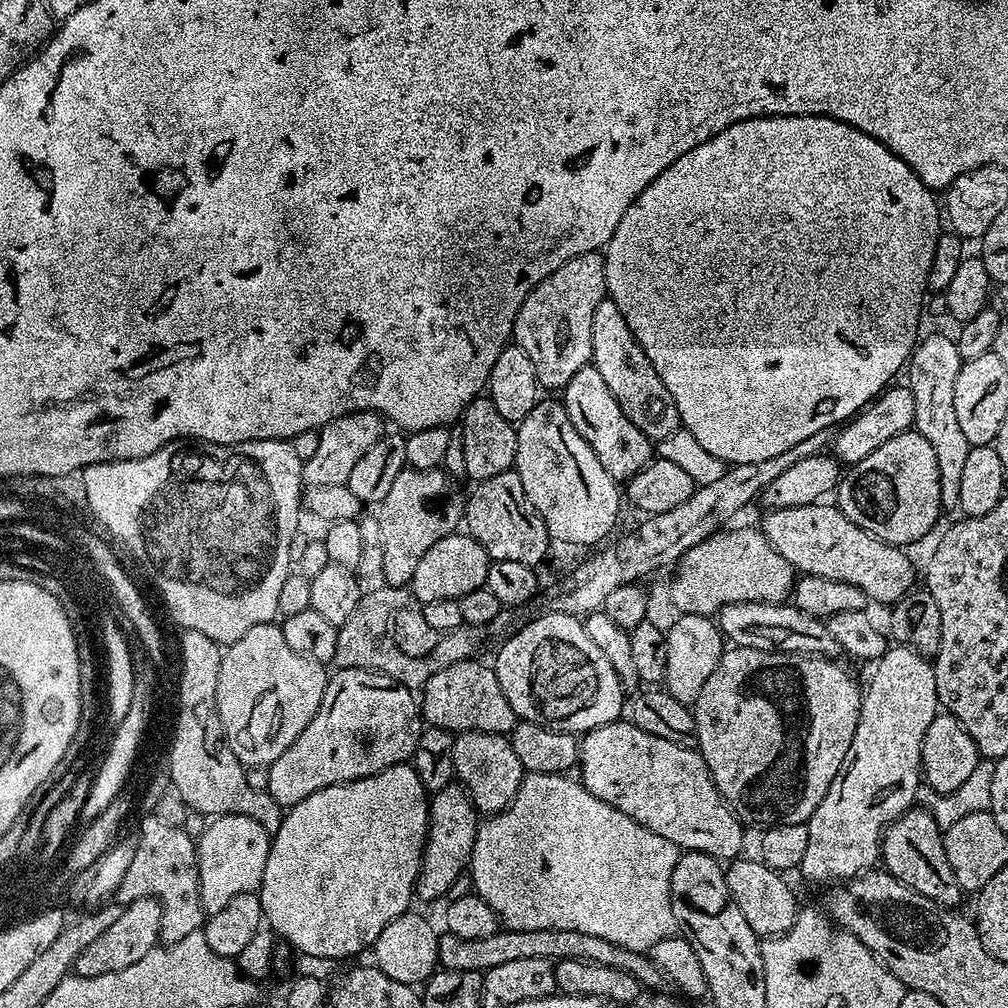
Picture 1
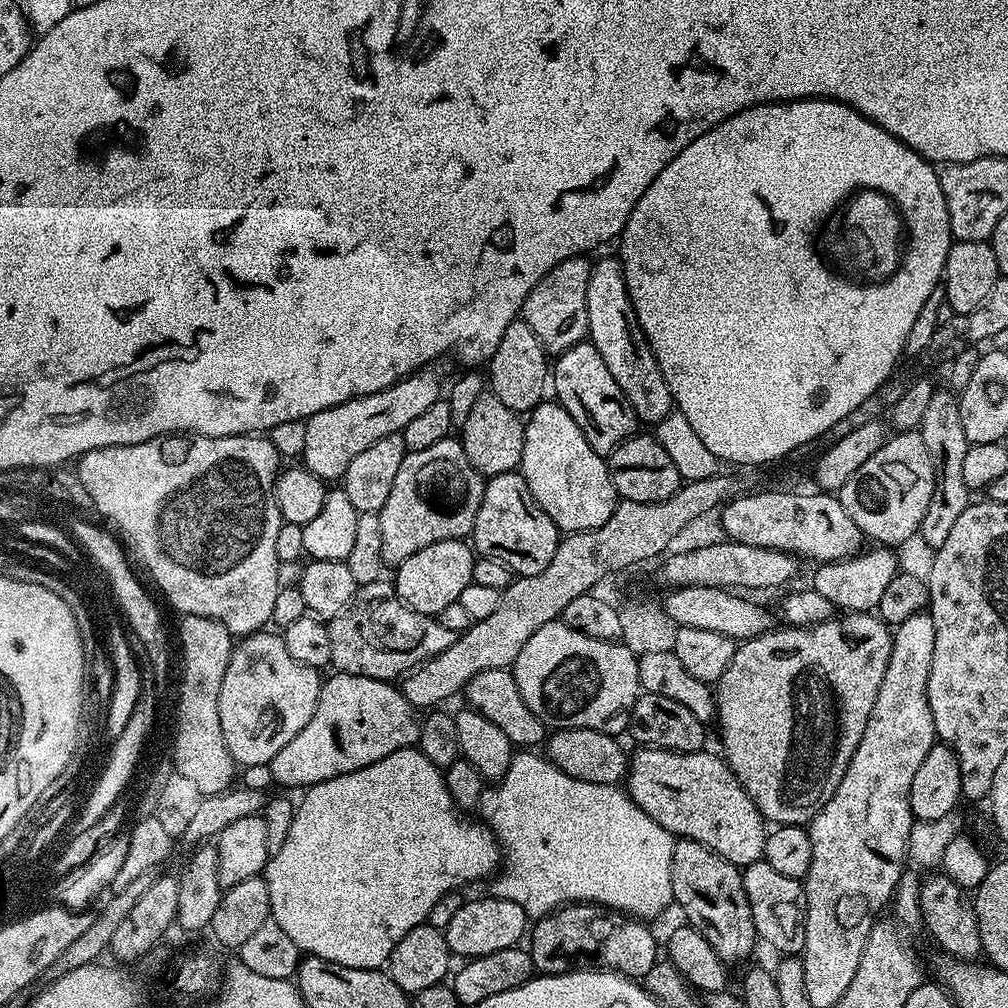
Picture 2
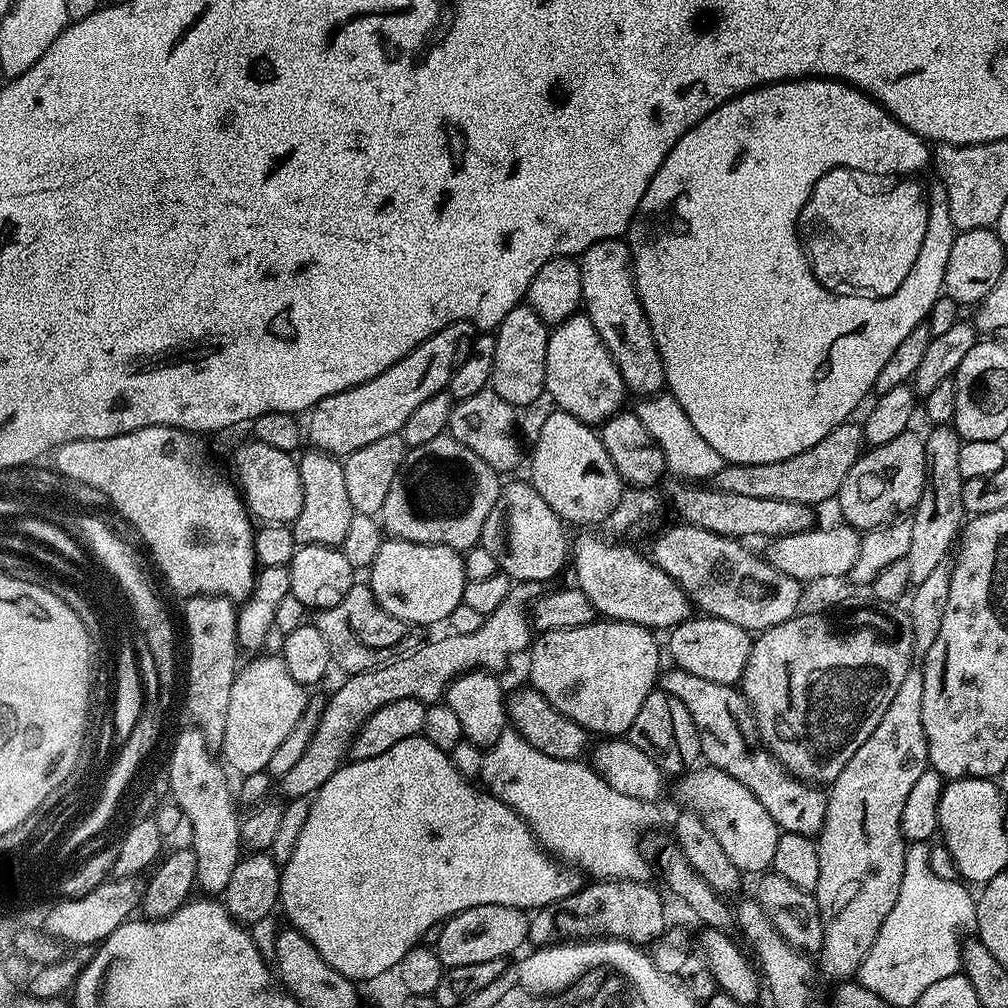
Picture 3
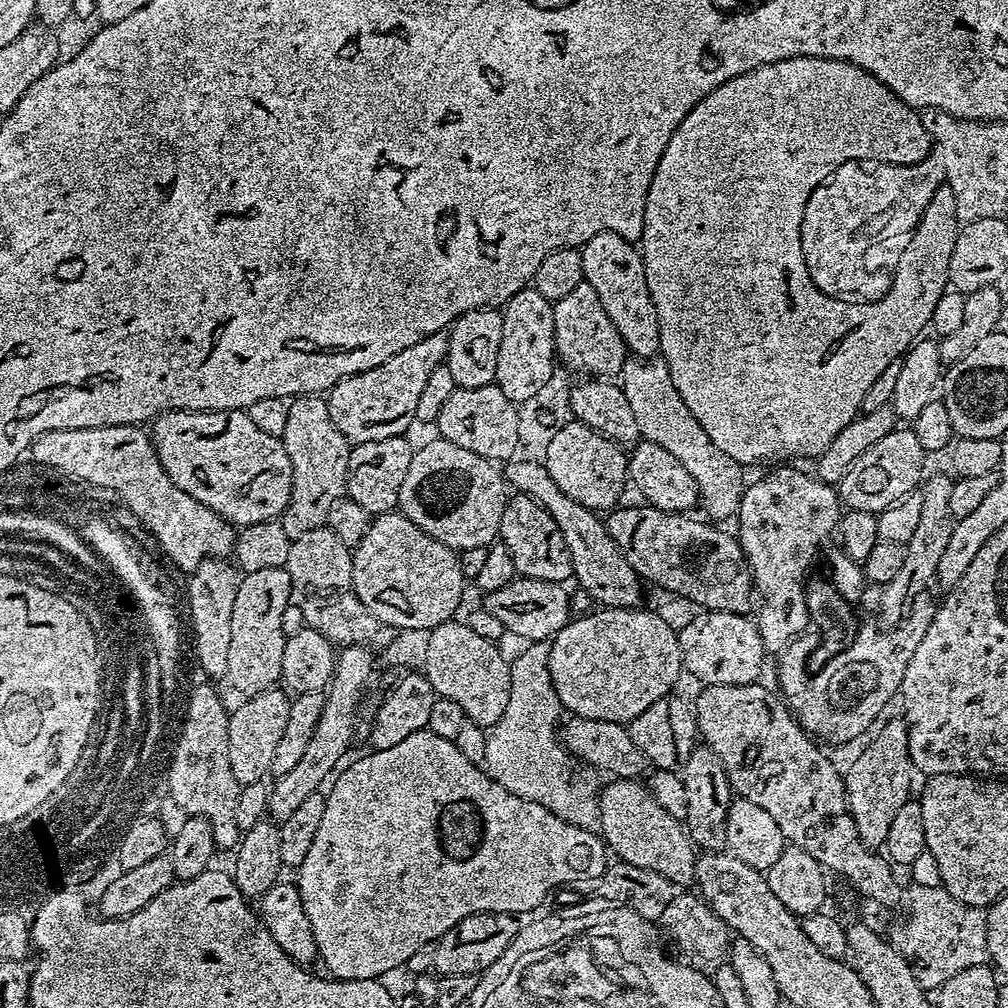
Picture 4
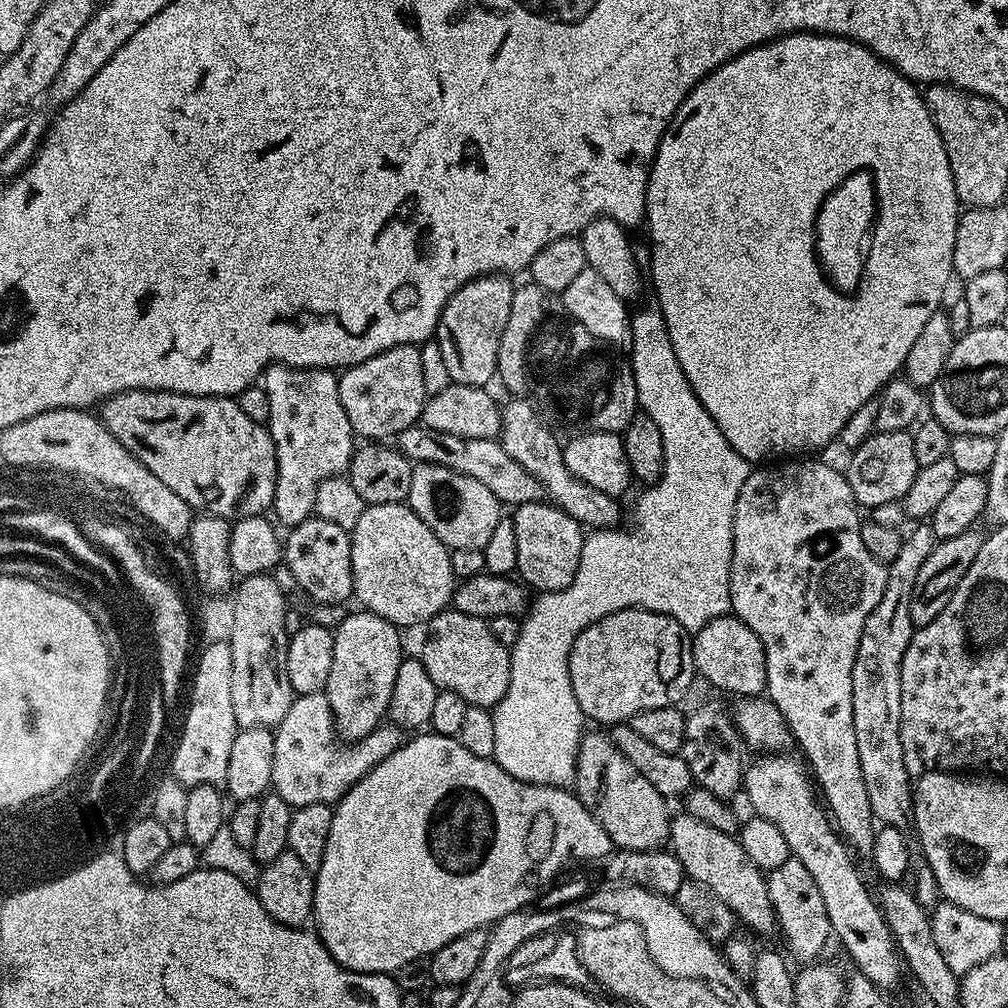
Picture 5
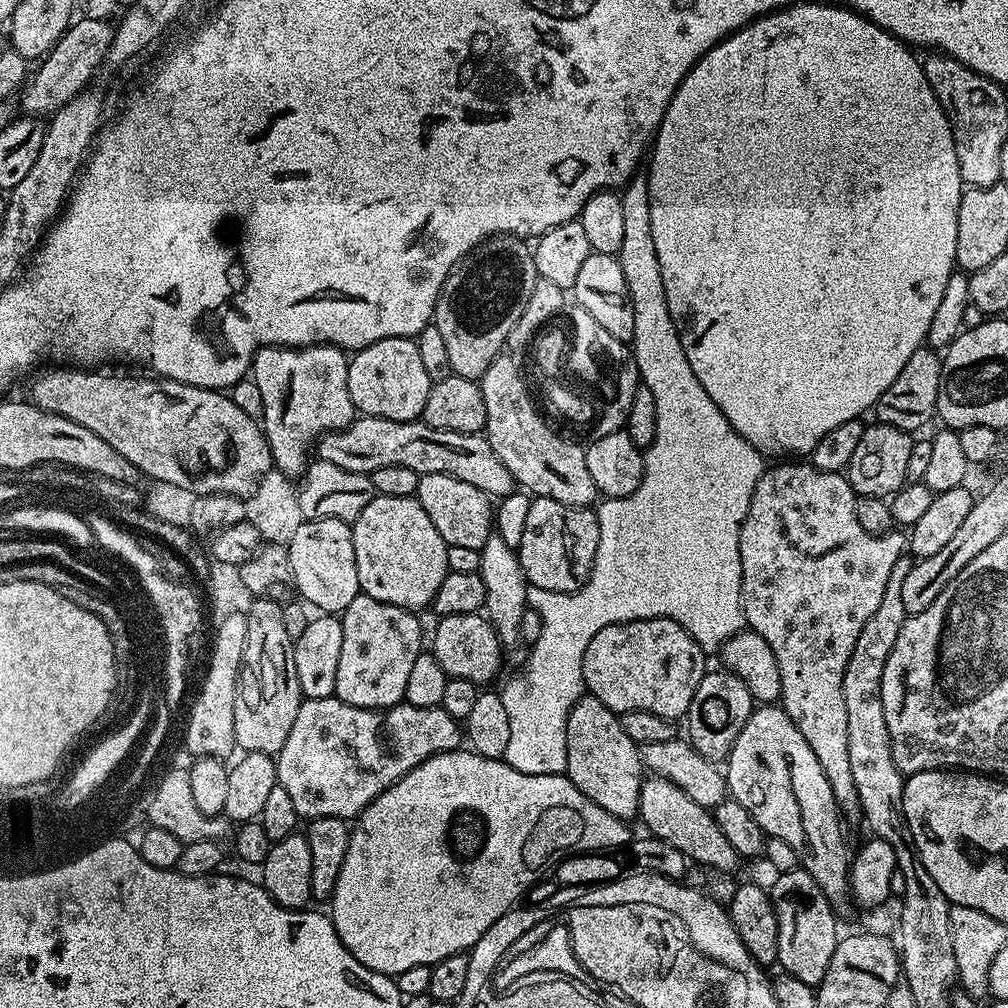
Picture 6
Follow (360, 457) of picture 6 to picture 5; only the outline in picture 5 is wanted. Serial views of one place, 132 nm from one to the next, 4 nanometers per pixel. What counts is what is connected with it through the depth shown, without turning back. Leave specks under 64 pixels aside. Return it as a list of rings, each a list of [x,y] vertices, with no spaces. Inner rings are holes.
[[[413,426],[400,432],[398,447],[416,464],[441,464],[455,472],[470,474],[470,478],[478,478],[478,482],[487,486],[490,494],[494,494],[494,498],[498,498],[501,505],[519,506],[545,499],[542,482],[538,482],[538,478],[534,478],[534,474],[530,474],[526,466],[518,466],[518,462],[510,458],[510,454],[506,454],[506,450],[500,445],[499,439],[458,438],[454,434],[442,434],[442,430]]]

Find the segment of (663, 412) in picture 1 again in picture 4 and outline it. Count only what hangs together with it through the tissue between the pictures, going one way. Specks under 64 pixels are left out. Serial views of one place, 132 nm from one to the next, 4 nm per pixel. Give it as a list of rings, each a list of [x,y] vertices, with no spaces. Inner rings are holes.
[[[603,232],[594,234],[594,238],[584,244],[580,257],[584,283],[594,286],[594,291],[597,292],[610,322],[614,322],[614,330],[618,330],[625,349],[633,357],[653,359],[660,350],[658,314],[646,286],[646,270],[639,247],[618,234]]]

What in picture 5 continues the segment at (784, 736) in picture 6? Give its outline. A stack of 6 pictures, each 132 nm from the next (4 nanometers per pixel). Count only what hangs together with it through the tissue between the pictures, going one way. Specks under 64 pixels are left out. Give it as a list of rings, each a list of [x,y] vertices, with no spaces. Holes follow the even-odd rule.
[[[760,756],[756,758],[756,761],[749,763],[744,769],[744,779],[742,781],[743,795],[748,795],[748,800],[752,803],[752,812],[757,816],[761,816],[766,822],[774,822],[774,826],[778,826],[778,830],[782,830],[782,838],[786,838],[786,846],[789,853],[798,862],[802,862],[802,866],[806,866],[806,870],[810,870],[810,875],[814,878],[815,884],[818,886],[818,890],[822,893],[822,902],[826,902],[826,914],[830,917],[830,926],[832,927],[832,935],[838,941],[842,947],[848,951],[847,959],[851,963],[856,965],[858,970],[862,970],[862,974],[866,974],[866,978],[870,978],[870,982],[874,982],[876,987],[881,990],[889,990],[900,980],[900,968],[902,972],[902,956],[898,951],[896,940],[892,936],[892,932],[888,929],[888,923],[882,913],[880,913],[880,906],[875,895],[872,896],[868,893],[868,888],[864,885],[864,880],[860,877],[860,872],[856,869],[857,861],[854,859],[853,853],[850,851],[847,844],[844,843],[839,832],[836,831],[829,813],[826,811],[825,805],[822,803],[821,797],[818,795],[817,785],[814,783],[813,777],[810,775],[809,769],[805,767],[799,759],[798,761],[790,758],[791,756]]]

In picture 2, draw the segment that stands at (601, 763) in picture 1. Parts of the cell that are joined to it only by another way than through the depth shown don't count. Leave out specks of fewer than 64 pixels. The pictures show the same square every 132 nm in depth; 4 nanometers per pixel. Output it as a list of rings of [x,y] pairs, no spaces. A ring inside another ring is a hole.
[[[640,746],[635,750],[637,752],[631,753],[628,765],[626,791],[638,807],[646,810],[646,814],[650,814],[654,822],[658,822],[658,826],[672,833],[673,837],[702,842],[702,846],[714,850],[737,866],[747,866],[755,860],[763,860],[764,843],[768,837],[766,821],[750,794],[746,794],[742,782],[738,782],[723,755],[716,753],[715,756],[709,750],[671,752],[665,748],[647,746]]]

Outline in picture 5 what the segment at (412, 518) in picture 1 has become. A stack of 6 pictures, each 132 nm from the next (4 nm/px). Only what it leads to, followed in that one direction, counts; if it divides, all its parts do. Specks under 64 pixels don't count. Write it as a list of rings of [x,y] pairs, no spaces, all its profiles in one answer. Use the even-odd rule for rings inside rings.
[[[416,464],[410,478],[408,507],[434,530],[434,534],[449,549],[482,548],[490,542],[494,526],[502,519],[502,505],[478,478],[450,470],[441,464]]]

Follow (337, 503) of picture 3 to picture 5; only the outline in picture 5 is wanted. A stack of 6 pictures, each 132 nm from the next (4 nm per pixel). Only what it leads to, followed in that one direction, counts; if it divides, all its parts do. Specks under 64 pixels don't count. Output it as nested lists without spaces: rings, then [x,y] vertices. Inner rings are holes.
[[[270,364],[264,370],[262,386],[266,390],[266,398],[270,398],[270,418],[266,425],[268,432],[272,435],[274,450],[276,451],[276,485],[274,486],[274,498],[272,499],[271,511],[276,512],[275,519],[281,525],[285,524],[285,529],[291,530],[306,522],[315,513],[315,499],[318,495],[318,488],[327,479],[343,477],[348,471],[348,463],[352,460],[354,451],[354,433],[350,426],[350,418],[346,418],[346,410],[342,410],[342,398],[338,398],[338,376],[335,371],[326,368],[291,368],[289,364]]]

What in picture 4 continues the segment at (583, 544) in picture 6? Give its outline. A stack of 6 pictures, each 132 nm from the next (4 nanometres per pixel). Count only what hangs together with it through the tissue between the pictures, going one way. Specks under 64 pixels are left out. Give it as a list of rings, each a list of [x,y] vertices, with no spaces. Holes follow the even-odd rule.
[[[516,494],[509,499],[508,505],[502,510],[498,540],[506,546],[506,550],[510,550],[510,558],[514,558],[514,566],[520,576],[555,584],[564,584],[573,579],[570,550],[566,546],[562,530],[558,530],[558,522],[554,522],[548,511],[529,496]]]

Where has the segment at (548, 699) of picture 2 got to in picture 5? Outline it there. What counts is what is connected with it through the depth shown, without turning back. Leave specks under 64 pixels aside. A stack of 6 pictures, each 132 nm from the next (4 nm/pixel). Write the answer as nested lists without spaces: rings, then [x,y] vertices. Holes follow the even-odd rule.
[[[645,608],[611,612],[578,634],[570,650],[568,673],[570,686],[574,686],[574,698],[578,698],[578,706],[589,721],[597,720],[600,726],[622,724],[647,708],[671,708],[681,703],[679,700],[692,684],[692,676],[694,680],[692,636],[678,621],[661,612]]]

